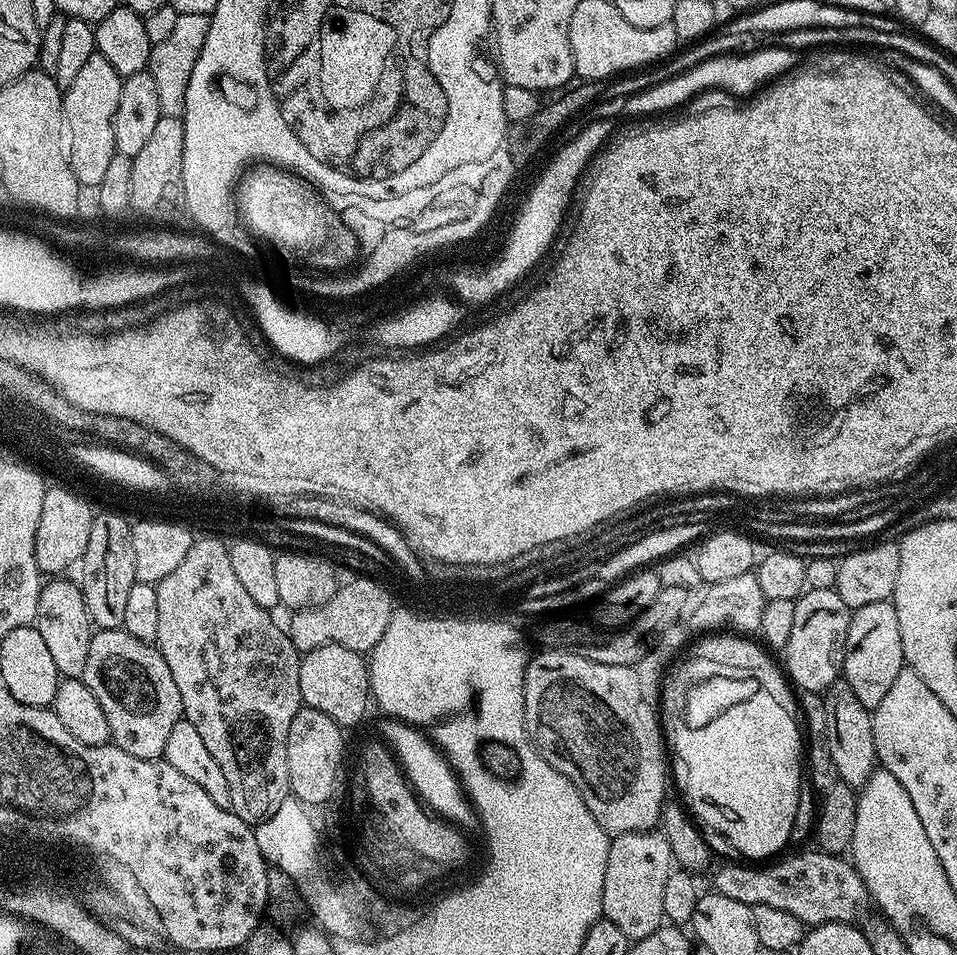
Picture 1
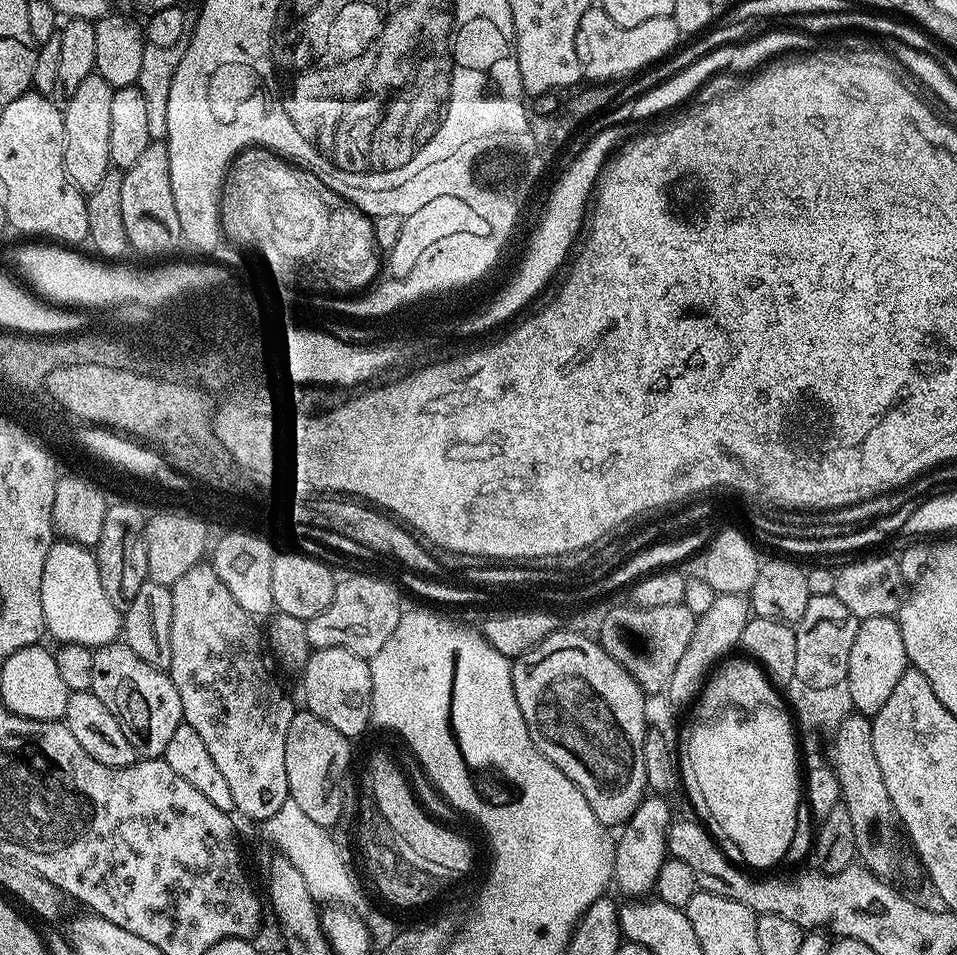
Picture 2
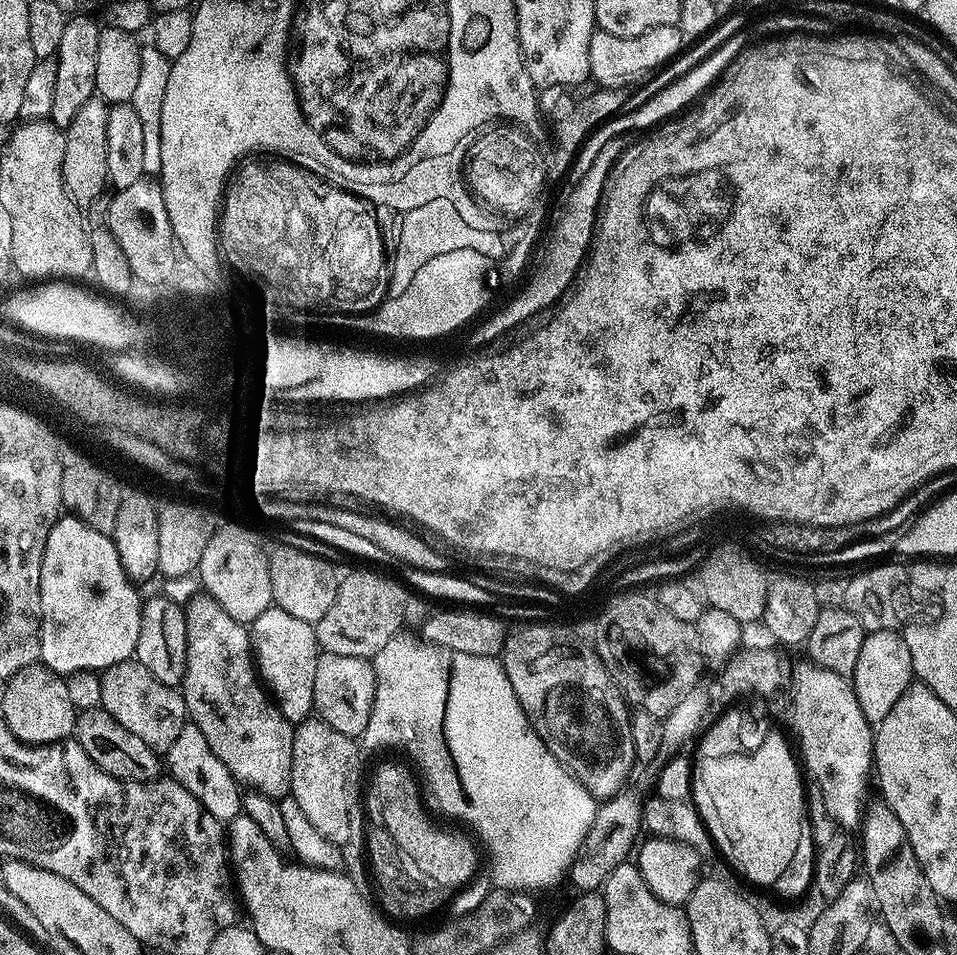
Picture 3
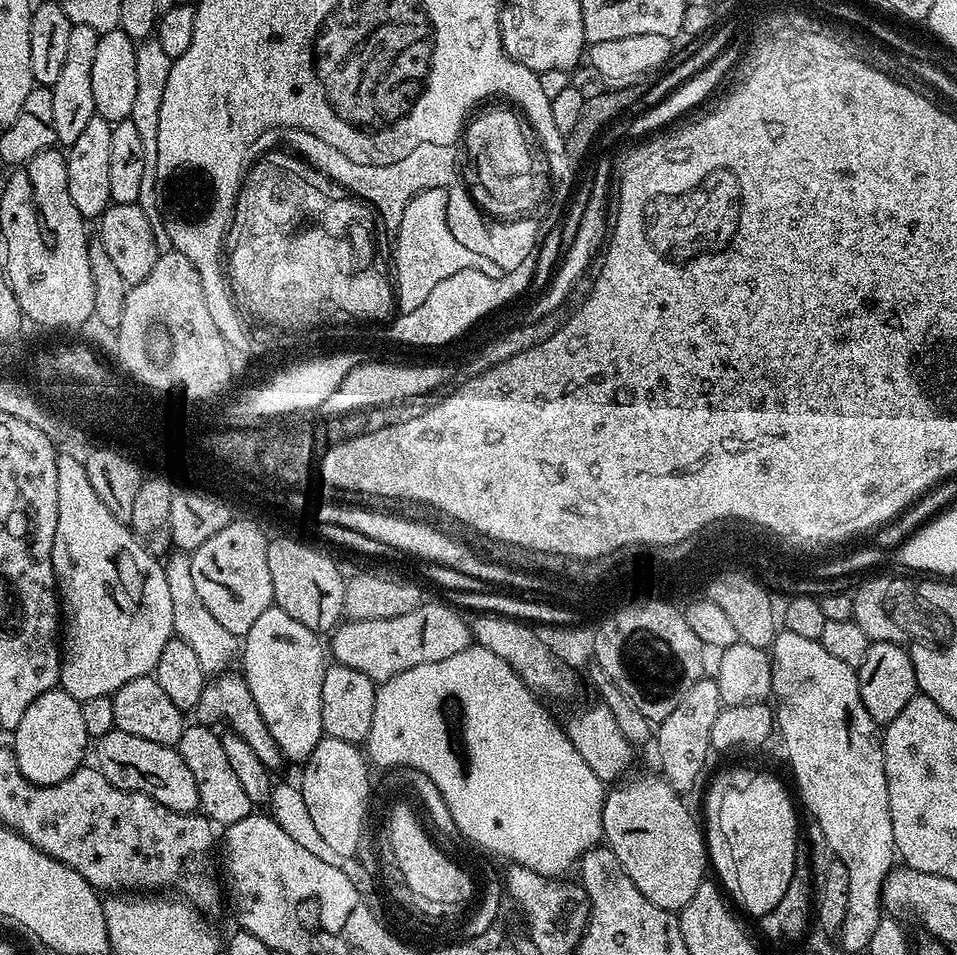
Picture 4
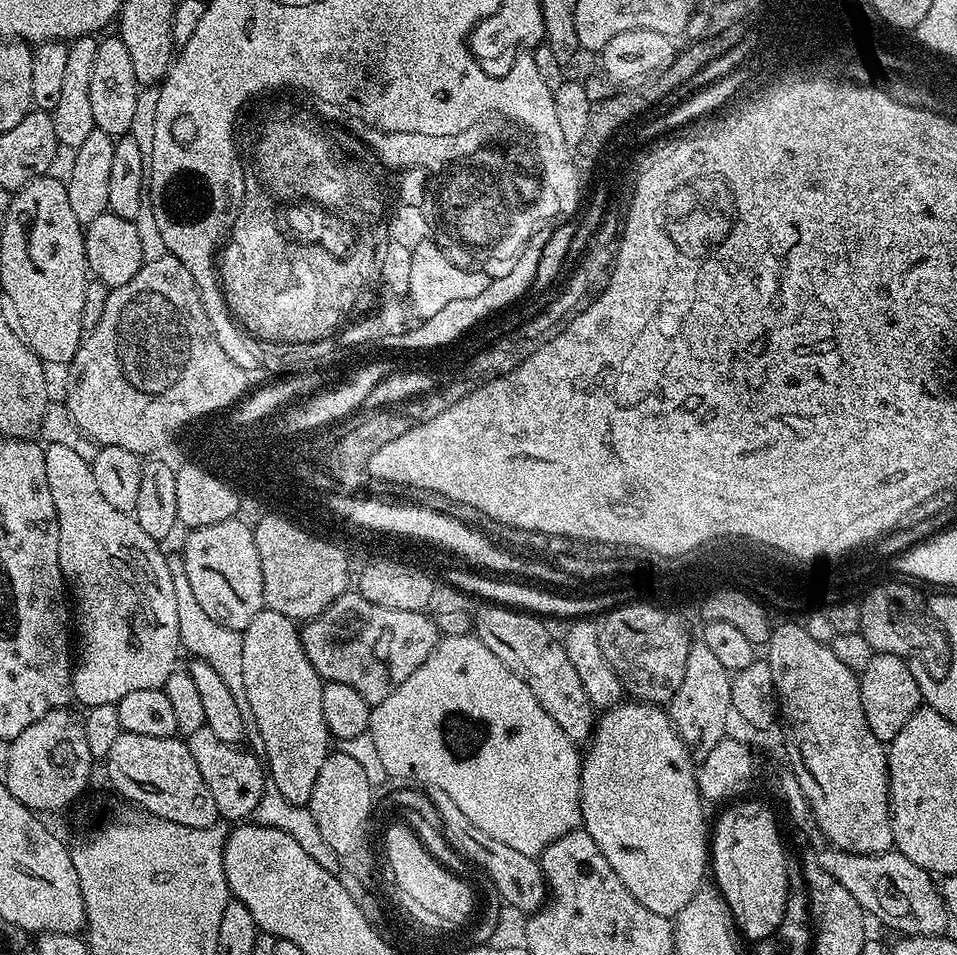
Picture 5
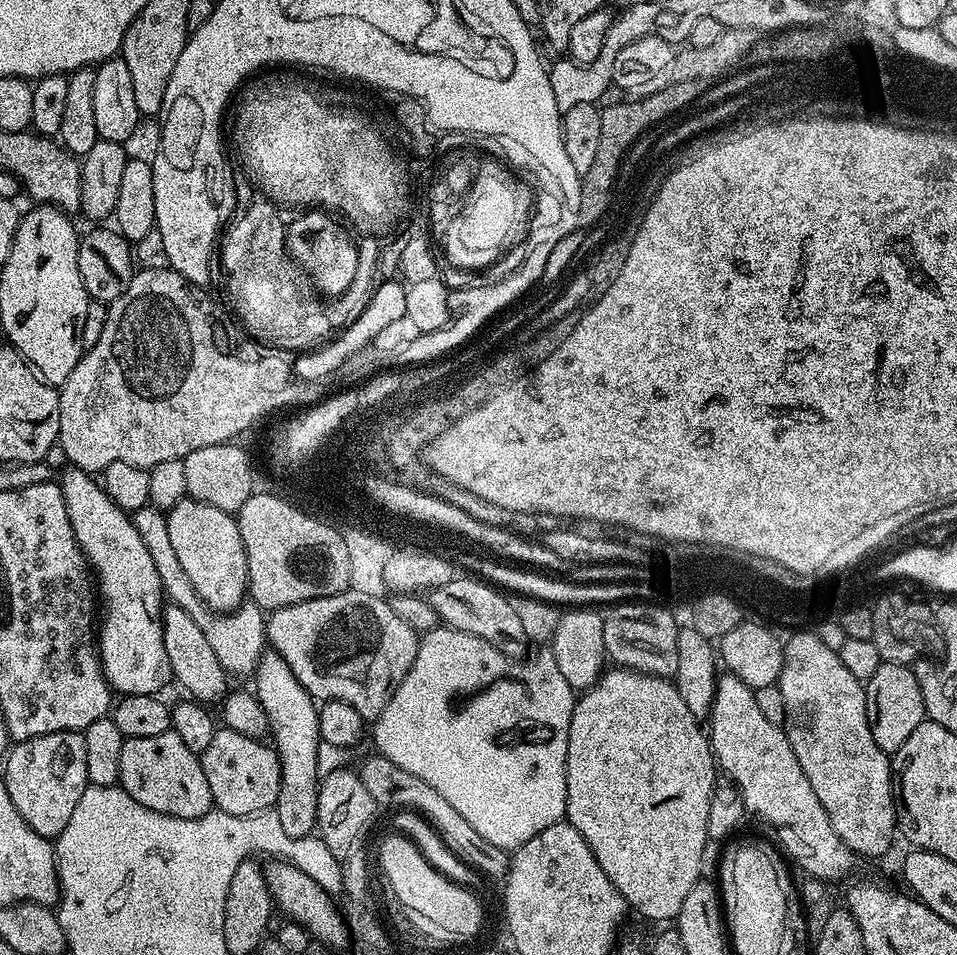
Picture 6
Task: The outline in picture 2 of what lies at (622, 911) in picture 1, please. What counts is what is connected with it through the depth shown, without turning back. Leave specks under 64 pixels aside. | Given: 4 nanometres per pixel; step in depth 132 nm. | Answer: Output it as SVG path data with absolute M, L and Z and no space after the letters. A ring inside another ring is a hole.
M648 794L638 806L636 813L623 825L624 834L615 843L616 871L615 887L620 887L628 898L644 898L655 889L658 876L668 854L668 827L671 826L674 813L660 794Z

